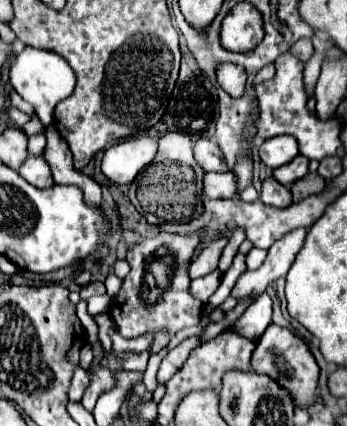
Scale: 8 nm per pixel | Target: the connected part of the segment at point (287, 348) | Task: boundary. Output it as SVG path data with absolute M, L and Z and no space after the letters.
M270 324L266 328L266 332L256 342L256 350L252 354L252 370L264 372L272 380L278 380L278 384L288 388L290 394L294 396L296 406L310 406L314 402L320 368L310 352L310 348L298 336L294 336L288 328L282 328L276 324Z

